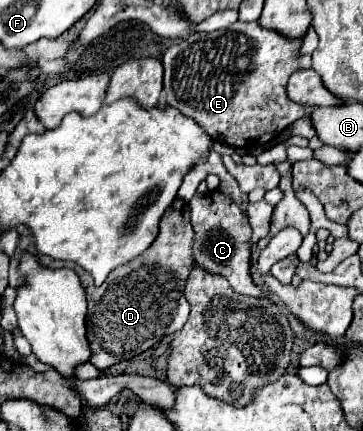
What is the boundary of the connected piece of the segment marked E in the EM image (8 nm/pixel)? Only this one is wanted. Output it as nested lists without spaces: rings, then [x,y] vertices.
[[[236,21],[234,25],[212,33],[192,33],[186,41],[170,45],[162,55],[166,101],[184,117],[190,117],[196,123],[200,123],[200,127],[210,135],[212,141],[220,141],[246,151],[254,147],[264,147],[268,141],[276,139],[288,125],[292,125],[296,119],[304,115],[304,109],[296,107],[296,103],[292,103],[284,95],[288,77],[298,69],[312,67],[311,55],[298,56],[300,45],[302,39],[294,41],[284,35],[280,37],[280,33],[276,31],[262,29],[258,21]]]

